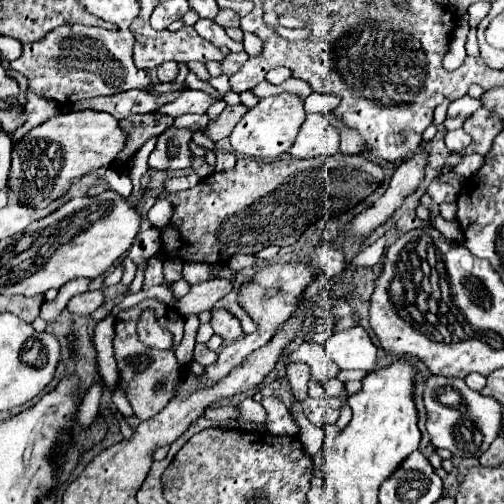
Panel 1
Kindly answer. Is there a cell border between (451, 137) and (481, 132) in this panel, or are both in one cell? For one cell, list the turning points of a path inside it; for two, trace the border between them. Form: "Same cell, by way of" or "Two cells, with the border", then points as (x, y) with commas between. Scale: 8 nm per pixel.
Two cells, with the border (458, 153), (464, 150), (464, 148), (467, 148), (472, 143), (473, 140), (471, 135), (469, 135), (467, 131), (465, 131), (463, 128)

